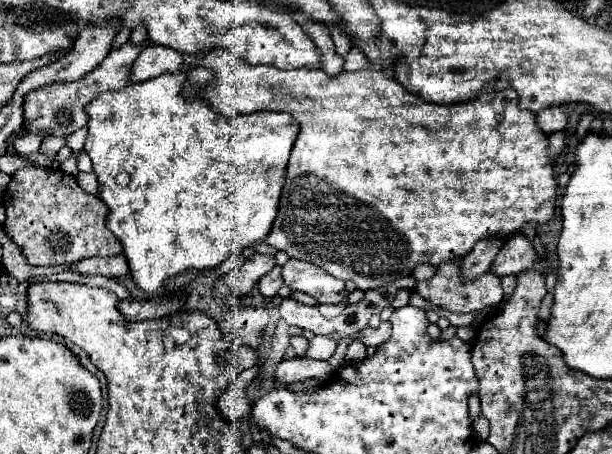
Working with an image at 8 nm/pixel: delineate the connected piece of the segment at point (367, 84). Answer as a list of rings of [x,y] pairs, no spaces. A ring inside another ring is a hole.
[[[222,48],[210,50],[206,54],[198,54],[198,60],[194,66],[204,66],[210,68],[216,76],[214,84],[200,90],[198,94],[208,100],[212,108],[216,108],[224,116],[238,116],[238,114],[252,114],[258,110],[284,110],[290,112],[298,124],[300,124],[300,134],[296,138],[296,146],[292,148],[290,160],[288,160],[288,172],[286,172],[286,184],[282,188],[280,196],[280,208],[278,216],[272,224],[272,230],[266,238],[266,242],[276,248],[286,252],[290,258],[304,260],[310,264],[320,266],[326,270],[330,276],[340,278],[344,282],[352,280],[360,290],[370,290],[378,288],[382,284],[390,284],[402,276],[410,276],[414,266],[418,264],[430,264],[430,266],[440,266],[442,262],[456,260],[458,256],[466,256],[472,246],[480,240],[486,242],[508,242],[516,234],[522,232],[526,224],[546,224],[554,216],[556,208],[556,172],[554,172],[554,160],[548,154],[548,136],[536,122],[536,114],[528,110],[518,108],[518,100],[500,100],[500,108],[494,104],[494,100],[468,100],[468,102],[458,102],[458,104],[434,104],[422,100],[416,92],[406,90],[394,76],[388,76],[386,72],[374,72],[374,70],[360,70],[360,72],[342,72],[340,76],[326,76],[324,70],[278,70],[270,66],[250,66],[242,60],[238,60],[232,52],[226,52]]]

